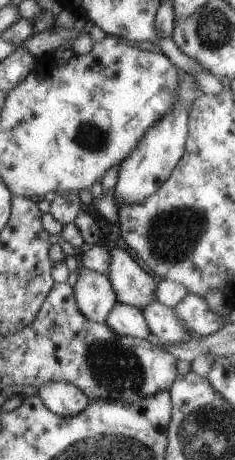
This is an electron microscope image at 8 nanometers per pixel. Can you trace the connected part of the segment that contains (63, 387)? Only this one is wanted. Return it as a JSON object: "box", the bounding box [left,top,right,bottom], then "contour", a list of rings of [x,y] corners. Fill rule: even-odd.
{"box":[36,382,89,417],"contour":[[[49,382],[37,388],[36,395],[47,410],[61,417],[69,417],[81,412],[89,399],[73,384],[67,382]]]}

